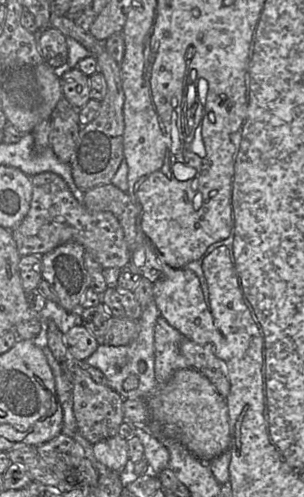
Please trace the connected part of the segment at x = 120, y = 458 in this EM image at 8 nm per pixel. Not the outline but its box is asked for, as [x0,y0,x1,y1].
[93,434,129,473]

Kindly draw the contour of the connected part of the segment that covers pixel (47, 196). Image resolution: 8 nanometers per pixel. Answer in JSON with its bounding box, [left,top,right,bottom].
[11,172,132,269]

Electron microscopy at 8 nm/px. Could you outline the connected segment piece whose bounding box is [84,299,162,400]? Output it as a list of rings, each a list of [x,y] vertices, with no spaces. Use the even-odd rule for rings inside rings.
[[[155,300],[142,308],[142,316],[139,319],[138,337],[130,344],[125,346],[99,345],[97,350],[88,357],[84,364],[100,370],[106,377],[107,386],[117,392],[123,399],[143,399],[147,400],[157,389],[155,379],[155,325],[161,313]],[[129,376],[138,378],[138,386],[133,390],[123,388],[124,381]]]

